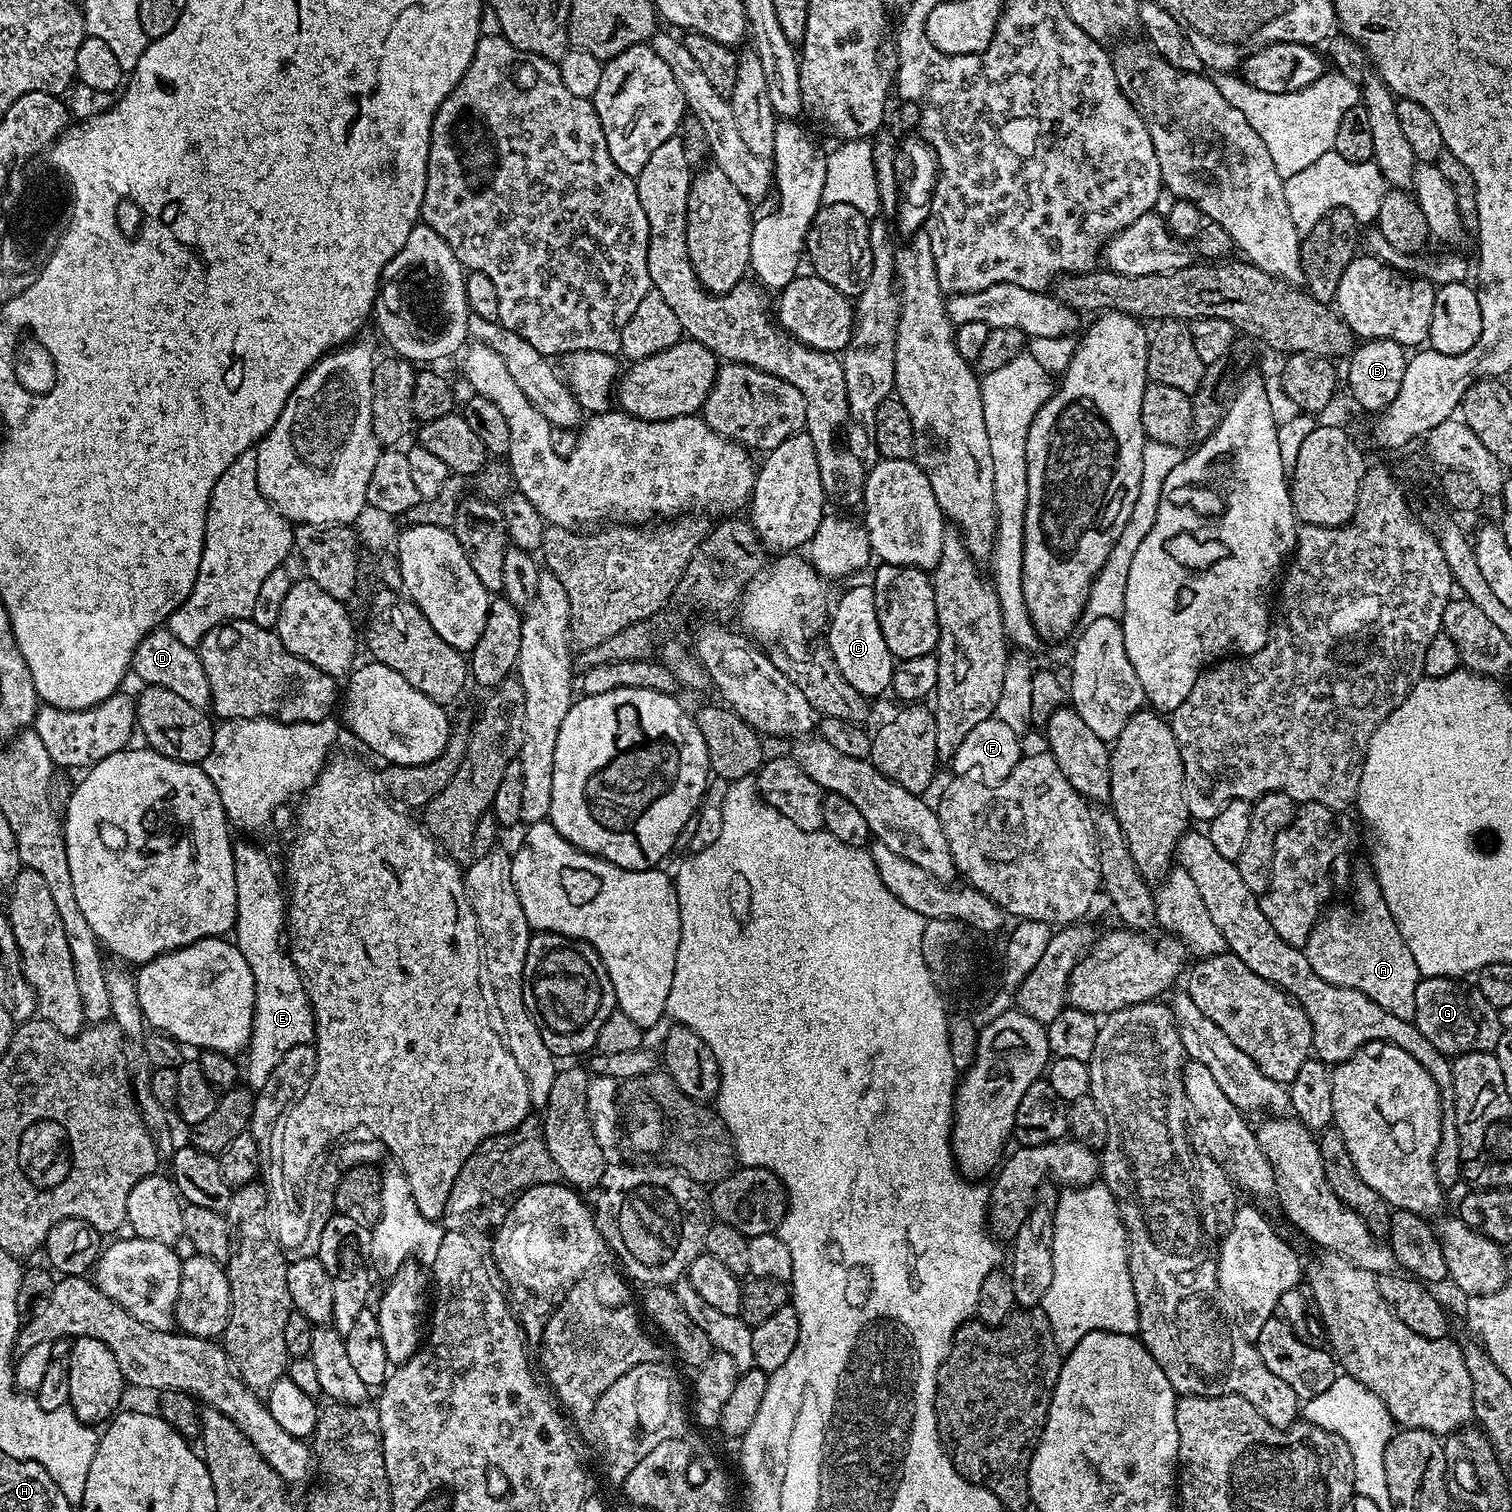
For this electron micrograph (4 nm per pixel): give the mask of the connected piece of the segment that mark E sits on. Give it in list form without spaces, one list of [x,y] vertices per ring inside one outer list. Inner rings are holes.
[[[271,891],[254,900],[246,897],[237,897],[236,900],[236,926],[234,929],[234,943],[241,950],[250,966],[251,974],[255,980],[255,1018],[252,1021],[252,1034],[249,1046],[246,1050],[246,1080],[247,1087],[254,1092],[260,1090],[266,1084],[270,1071],[278,1066],[278,1062],[285,1056],[287,1050],[294,1046],[313,1043],[317,1032],[316,1015],[310,1005],[308,993],[304,985],[304,979],[297,970],[291,955],[280,944],[280,928],[283,929],[285,921],[286,905],[283,895],[274,894]]]

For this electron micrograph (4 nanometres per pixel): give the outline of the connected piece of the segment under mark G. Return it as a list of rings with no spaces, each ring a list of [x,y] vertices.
[[[1425,976],[1414,994],[1415,1026],[1439,1052],[1449,1058],[1464,1056],[1467,1052],[1494,1052],[1504,1031],[1500,1011],[1471,983],[1451,976]]]

